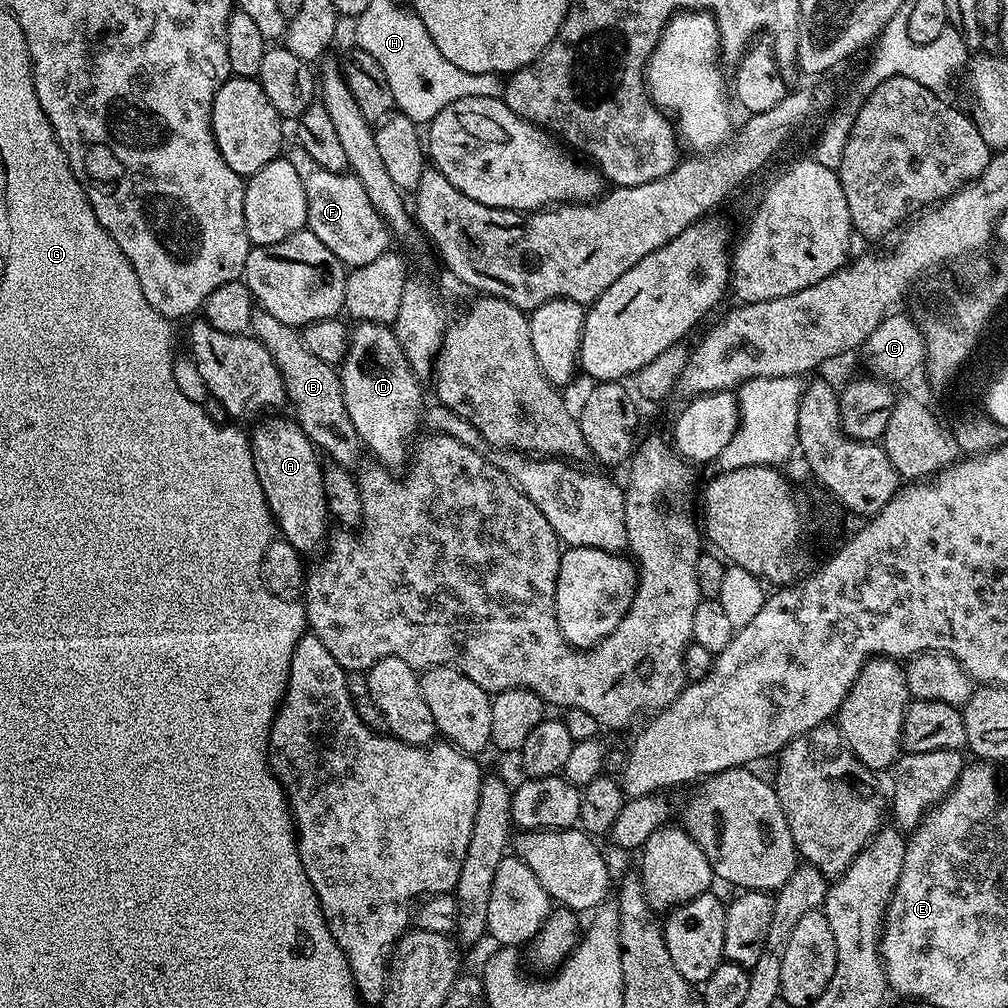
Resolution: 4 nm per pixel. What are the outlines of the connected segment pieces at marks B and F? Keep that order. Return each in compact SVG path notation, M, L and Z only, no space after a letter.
M263 310L253 311L250 332L258 342L262 342L262 346L266 346L266 350L270 350L270 358L274 358L284 379L284 394L287 403L289 405L292 403L296 407L294 419L306 434L306 438L310 438L310 442L317 450L321 450L325 457L328 455L327 459L331 463L349 470L355 469L355 464L360 460L362 445L358 438L358 430L354 430L354 422L350 422L350 414L346 414L346 398L342 398L342 382L339 371L333 365L322 362L322 358L318 358L310 350L306 350L303 335L293 325L278 322L278 318L274 318L274 314Z
M299 146L290 148L286 158L298 173L302 190L306 190L307 231L314 233L318 242L322 242L322 246L326 246L326 250L333 252L349 269L366 266L366 262L374 262L378 254L389 251L389 226L380 217L380 212L374 210L374 202L370 202L362 182L358 182L351 171L331 172L326 166L318 166L318 162Z

